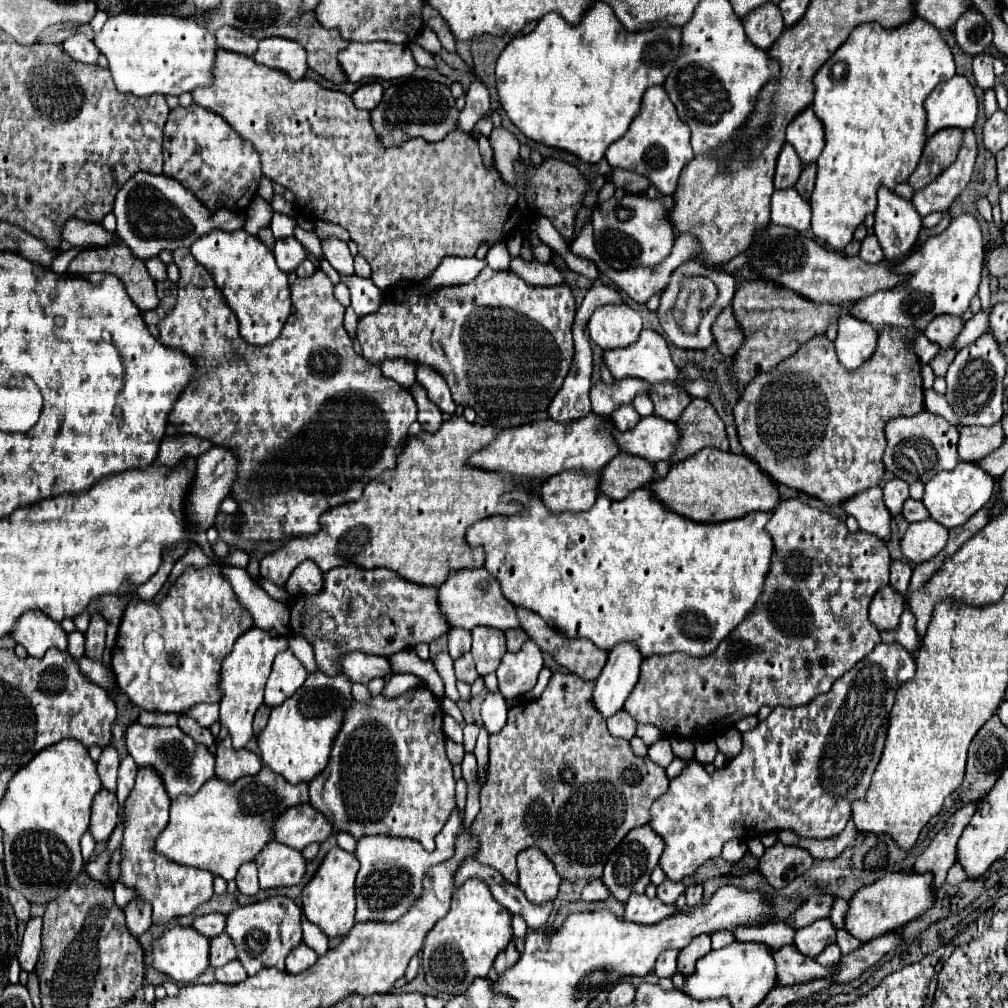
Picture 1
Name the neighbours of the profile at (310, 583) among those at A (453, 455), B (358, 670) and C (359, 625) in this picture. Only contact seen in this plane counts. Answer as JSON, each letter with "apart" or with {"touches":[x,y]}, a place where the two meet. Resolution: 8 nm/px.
{"A":{"touches":[302,562]},"B":"apart","C":{"touches":[313,593]}}

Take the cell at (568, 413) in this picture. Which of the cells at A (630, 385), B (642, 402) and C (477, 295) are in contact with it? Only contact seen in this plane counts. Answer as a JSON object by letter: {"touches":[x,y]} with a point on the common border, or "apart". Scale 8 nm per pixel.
{"A":{"touches":[590,398]},"B":"apart","C":{"touches":[559,388]}}

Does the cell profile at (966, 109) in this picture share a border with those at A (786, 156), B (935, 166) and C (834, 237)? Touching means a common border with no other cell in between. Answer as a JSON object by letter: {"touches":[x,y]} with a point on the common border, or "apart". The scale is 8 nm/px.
{"A":"apart","B":{"touches":[945,128]},"C":{"touches":[925,99]}}

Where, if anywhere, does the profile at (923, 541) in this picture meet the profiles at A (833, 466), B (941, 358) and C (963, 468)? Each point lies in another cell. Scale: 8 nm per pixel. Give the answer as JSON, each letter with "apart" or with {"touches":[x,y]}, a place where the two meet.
{"A":"apart","B":"apart","C":{"touches":[939,522]}}

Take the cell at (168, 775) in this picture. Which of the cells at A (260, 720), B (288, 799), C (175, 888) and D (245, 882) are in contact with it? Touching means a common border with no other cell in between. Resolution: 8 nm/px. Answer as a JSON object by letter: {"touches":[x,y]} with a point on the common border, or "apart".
{"A":"apart","B":{"touches":[196,792]},"C":{"touches":[158,777]},"D":"apart"}

